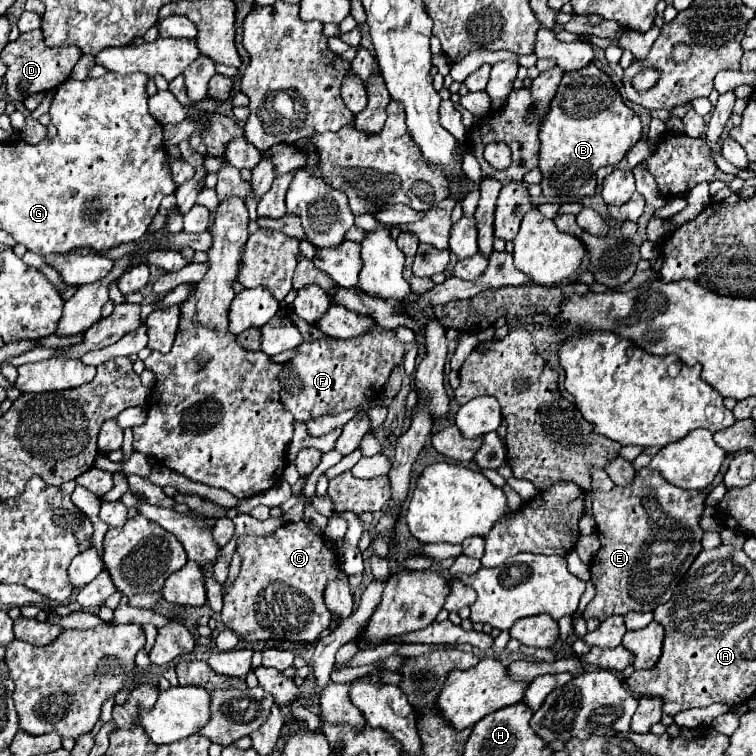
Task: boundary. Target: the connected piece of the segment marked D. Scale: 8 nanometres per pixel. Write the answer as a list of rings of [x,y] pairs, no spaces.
[[[41,29],[21,33],[19,39],[7,43],[7,47],[1,53],[1,59],[7,65],[5,85],[7,85],[9,101],[21,105],[29,95],[59,87],[63,81],[67,81],[71,77],[71,71],[73,71],[73,67],[81,55],[83,53],[77,47],[57,47],[57,49],[47,47],[43,43],[43,31]]]

